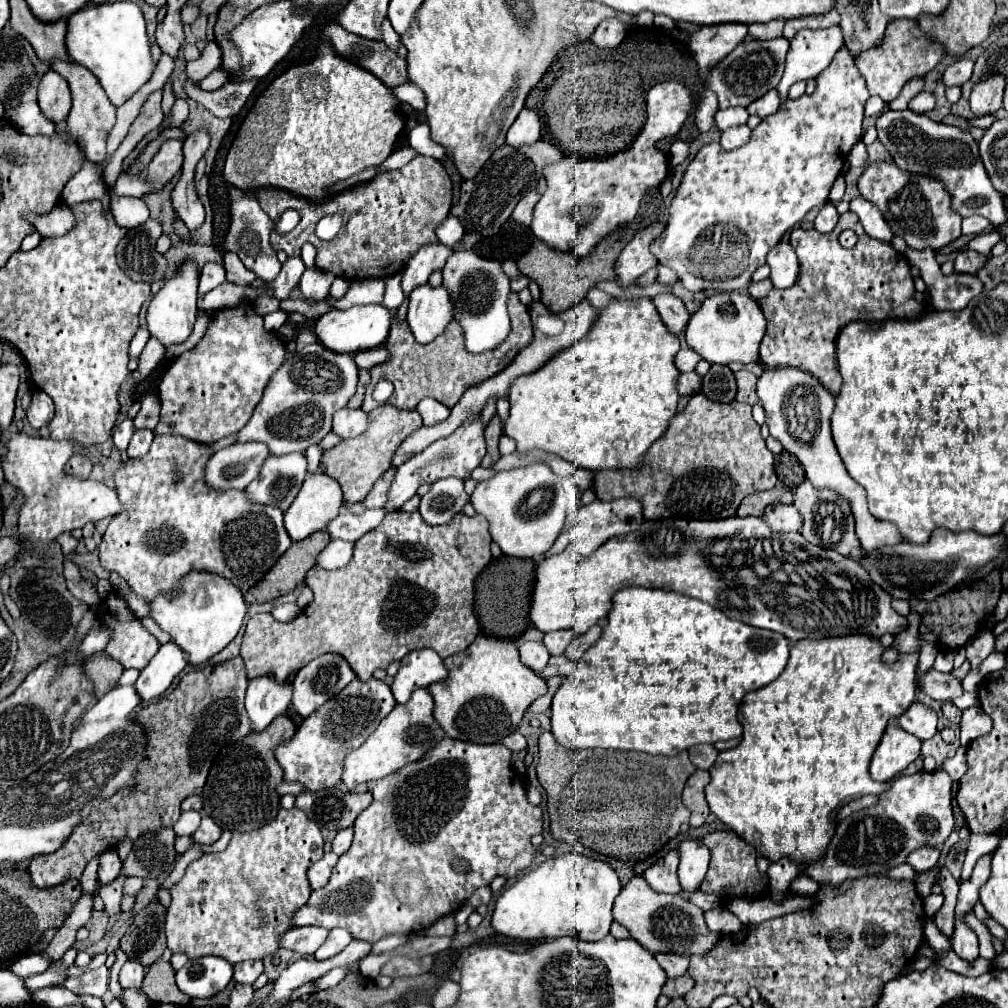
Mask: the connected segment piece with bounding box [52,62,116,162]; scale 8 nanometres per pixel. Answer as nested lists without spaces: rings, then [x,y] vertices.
[[[54,62],[52,70],[62,74],[72,90],[72,110],[66,118],[66,134],[84,150],[86,158],[91,162],[100,162],[106,159],[106,140],[116,124],[116,106],[108,100],[108,94],[94,78],[94,74],[82,68],[76,62]]]

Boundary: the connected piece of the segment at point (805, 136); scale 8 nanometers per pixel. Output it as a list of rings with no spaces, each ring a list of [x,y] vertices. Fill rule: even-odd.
[[[842,46],[832,64],[820,74],[820,78],[816,78],[816,92],[810,94],[810,96],[800,96],[798,100],[786,100],[780,104],[780,110],[770,114],[768,118],[764,118],[760,122],[758,128],[752,130],[752,136],[750,136],[750,142],[744,144],[742,148],[736,148],[736,150],[724,150],[720,144],[706,144],[700,148],[700,152],[696,154],[696,158],[688,164],[684,176],[682,176],[682,182],[672,198],[672,204],[670,204],[670,218],[668,218],[668,224],[664,228],[664,232],[652,242],[650,250],[652,254],[658,258],[660,264],[672,268],[678,272],[678,278],[680,282],[690,290],[690,292],[698,292],[698,290],[716,290],[716,292],[734,292],[734,290],[740,290],[740,288],[746,288],[746,284],[750,282],[754,270],[766,262],[766,254],[768,250],[782,240],[782,236],[786,232],[790,232],[812,208],[822,208],[826,202],[828,202],[828,194],[830,194],[830,188],[834,184],[834,180],[838,178],[838,174],[842,172],[842,166],[846,162],[846,156],[848,152],[852,150],[852,146],[856,142],[860,142],[862,138],[862,118],[864,118],[864,104],[866,100],[870,98],[868,94],[868,88],[866,88],[866,80],[864,76],[858,72],[856,64],[854,64],[854,58],[850,60],[850,54],[846,50],[846,46]]]

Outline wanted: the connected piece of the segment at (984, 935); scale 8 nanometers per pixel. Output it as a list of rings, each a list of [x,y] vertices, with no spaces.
[[[968,914],[968,916],[964,918],[964,924],[972,926],[972,930],[976,932],[976,936],[978,936],[978,940],[980,940],[980,958],[992,962],[992,960],[996,958],[996,950],[994,950],[994,946],[992,946],[992,936],[988,934],[988,930],[982,926],[982,922],[980,922],[974,914]]]

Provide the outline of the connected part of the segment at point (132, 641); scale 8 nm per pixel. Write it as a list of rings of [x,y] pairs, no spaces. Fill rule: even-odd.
[[[112,590],[104,599],[104,604],[100,608],[100,620],[102,624],[112,632],[108,646],[104,648],[104,654],[118,660],[124,668],[136,668],[136,670],[144,670],[148,666],[148,662],[154,658],[154,654],[158,652],[160,644],[158,640],[142,626],[140,618],[128,608],[128,602],[124,596]],[[116,611],[116,612],[115,612]]]

